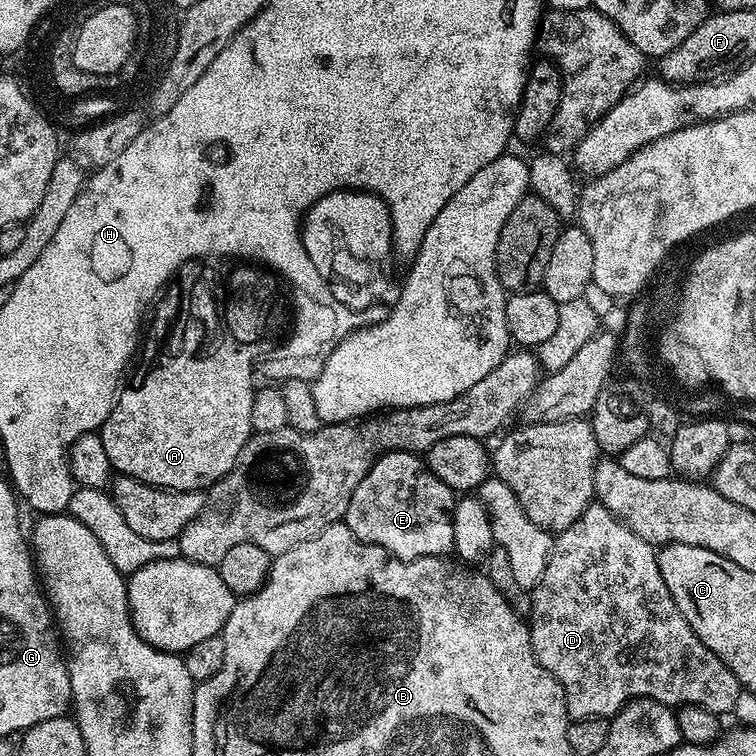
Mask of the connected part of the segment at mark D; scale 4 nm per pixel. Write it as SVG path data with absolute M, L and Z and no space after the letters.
M599 502L589 504L578 518L578 522L574 522L566 530L562 530L553 539L552 553L548 559L546 570L536 587L530 592L532 597L532 615L530 617L532 649L540 665L564 688L568 714L572 720L594 718L595 716L611 718L625 704L643 696L669 706L683 706L685 704L702 706L717 714L731 713L735 709L738 694L742 690L738 678L734 678L734 674L728 669L726 662L722 662L722 658L718 658L718 654L714 654L714 650L707 648L702 642L702 638L698 638L698 634L694 634L694 630L690 630L690 622L686 622L686 618L682 618L682 610L678 610L678 606L674 606L674 598L670 598L670 590L666 590L666 582L662 582L656 553L657 549L653 545L638 538L638 534L634 534L634 530L627 528L622 521L614 514L610 514L610 510L606 510Z

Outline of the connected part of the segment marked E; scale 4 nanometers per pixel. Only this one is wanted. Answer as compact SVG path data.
M385 452L374 461L372 469L362 478L362 482L358 482L343 523L362 542L378 546L399 560L448 556L454 549L453 503L452 488L429 472L427 463L417 453Z

